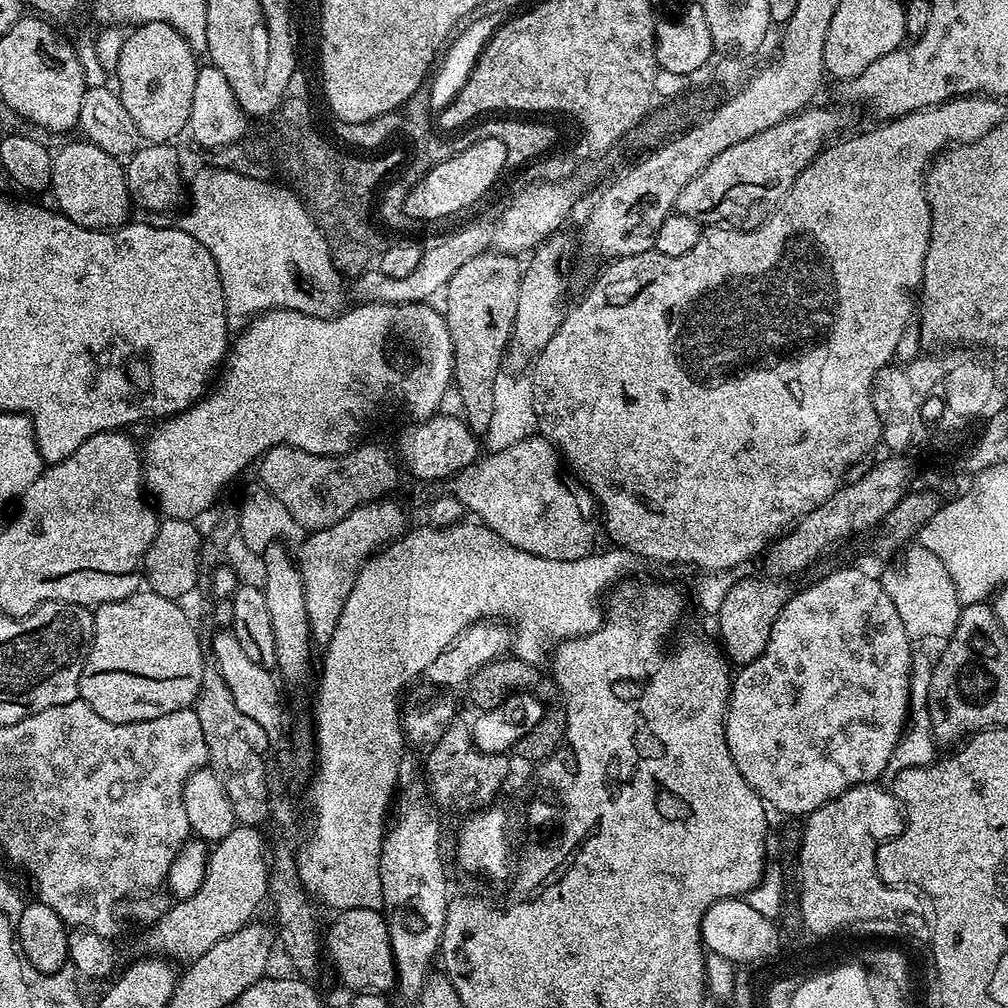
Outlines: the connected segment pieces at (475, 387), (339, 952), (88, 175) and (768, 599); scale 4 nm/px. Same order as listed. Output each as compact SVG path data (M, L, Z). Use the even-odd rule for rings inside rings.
M487 250L470 258L470 262L465 262L456 273L454 278L450 278L447 288L443 289L444 321L450 330L450 342L454 346L454 370L452 379L455 387L460 387L460 396L464 399L464 404L472 408L473 416L470 424L473 429L484 430L488 426L488 416L494 406L492 387L495 378L502 372L506 364L506 353L508 351L509 340L514 330L514 322L518 314L518 290L520 289L520 278L522 275L522 264L511 252L501 252L499 250Z
M346 909L335 918L328 928L328 956L341 982L348 990L391 993L396 988L396 968L385 917L374 909Z
M69 142L55 149L52 158L51 195L56 195L55 207L78 226L111 230L129 219L130 197L128 178L121 161L87 142Z
M752 576L749 580L737 579L730 590L726 590L726 598L722 598L722 606L718 613L720 619L720 640L719 647L725 657L733 665L743 666L754 662L762 650L766 650L766 642L770 638L770 630L782 610L786 606L790 595L787 583L776 578L763 578ZM736 663L736 664L735 664Z

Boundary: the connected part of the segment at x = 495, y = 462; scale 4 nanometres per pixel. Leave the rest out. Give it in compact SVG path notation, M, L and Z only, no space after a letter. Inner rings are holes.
M533 434L514 446L479 457L470 467L453 477L450 490L470 514L476 514L481 523L511 545L551 560L577 560L593 553L594 542L600 531L600 516L592 492L581 484L572 488L564 480L562 470L564 464L556 445L539 434Z

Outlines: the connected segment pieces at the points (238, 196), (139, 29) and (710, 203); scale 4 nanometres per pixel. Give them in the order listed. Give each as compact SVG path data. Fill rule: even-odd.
M200 168L192 176L192 185L187 185L186 196L192 201L188 209L174 220L175 227L189 232L214 258L224 291L224 311L228 313L229 325L247 325L253 316L271 312L274 308L292 308L307 316L337 315L340 304L340 280L342 274L334 266L330 246L320 232L303 199L291 187L275 188L264 180L243 176L232 168ZM296 272L308 283L300 284Z
M166 21L137 23L132 29L118 55L114 84L116 80L122 106L134 118L141 141L167 144L175 141L175 136L185 135L190 122L198 56L180 31Z
M809 106L778 122L778 126L722 150L718 158L711 160L697 176L686 182L686 186L682 186L675 211L712 226L727 222L733 228L757 228L776 205L784 201L796 176L824 151L826 141L835 137L835 132L844 124L834 109L816 107Z

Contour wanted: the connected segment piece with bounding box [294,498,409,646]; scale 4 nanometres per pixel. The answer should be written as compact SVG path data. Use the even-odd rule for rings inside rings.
M392 499L358 505L332 526L309 531L295 549L294 559L302 578L313 645L327 646L330 638L334 638L334 626L338 626L342 606L346 606L346 598L350 598L350 590L354 590L354 582L365 562L381 548L399 540L409 527L403 506Z

